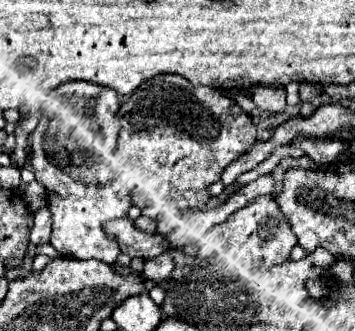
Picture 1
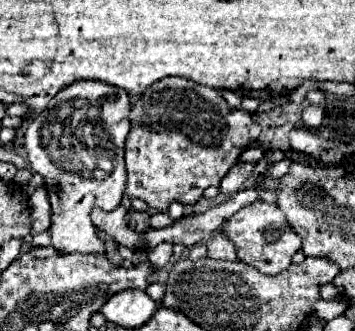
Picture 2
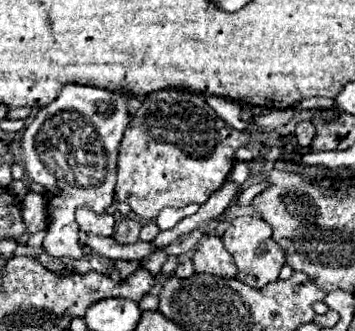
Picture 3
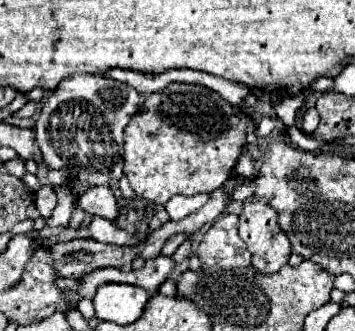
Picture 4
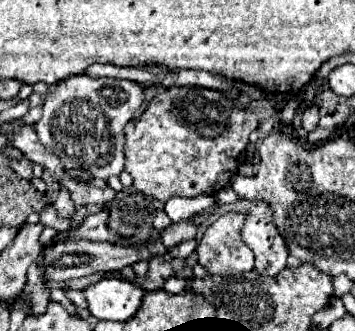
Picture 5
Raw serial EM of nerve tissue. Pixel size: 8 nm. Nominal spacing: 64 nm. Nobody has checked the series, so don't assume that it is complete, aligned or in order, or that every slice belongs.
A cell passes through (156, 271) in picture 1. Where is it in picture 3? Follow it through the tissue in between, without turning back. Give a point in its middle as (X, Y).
(155, 262)

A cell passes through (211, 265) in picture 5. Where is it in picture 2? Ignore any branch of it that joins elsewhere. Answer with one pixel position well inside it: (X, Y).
(219, 248)

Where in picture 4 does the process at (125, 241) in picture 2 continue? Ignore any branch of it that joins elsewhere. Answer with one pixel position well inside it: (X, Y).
(100, 202)

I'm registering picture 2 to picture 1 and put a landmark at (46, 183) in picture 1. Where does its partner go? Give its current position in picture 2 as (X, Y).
(41, 179)

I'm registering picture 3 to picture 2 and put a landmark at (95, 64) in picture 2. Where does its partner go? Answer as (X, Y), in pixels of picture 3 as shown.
(89, 74)

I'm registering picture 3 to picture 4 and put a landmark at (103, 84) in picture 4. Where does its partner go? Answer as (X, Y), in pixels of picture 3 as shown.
(96, 95)

